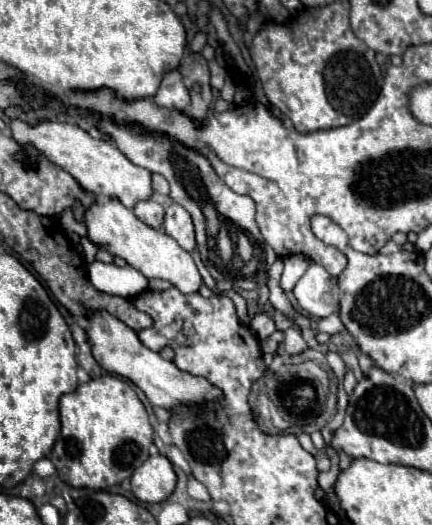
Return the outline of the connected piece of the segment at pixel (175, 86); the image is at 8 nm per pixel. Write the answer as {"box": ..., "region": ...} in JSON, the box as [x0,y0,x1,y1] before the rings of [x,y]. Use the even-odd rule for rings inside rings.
{"box":[154,71,190,113],"region":[[[168,71],[164,75],[160,89],[154,95],[154,103],[164,109],[176,109],[182,113],[186,111],[186,107],[190,105],[190,95],[178,71]]]}

